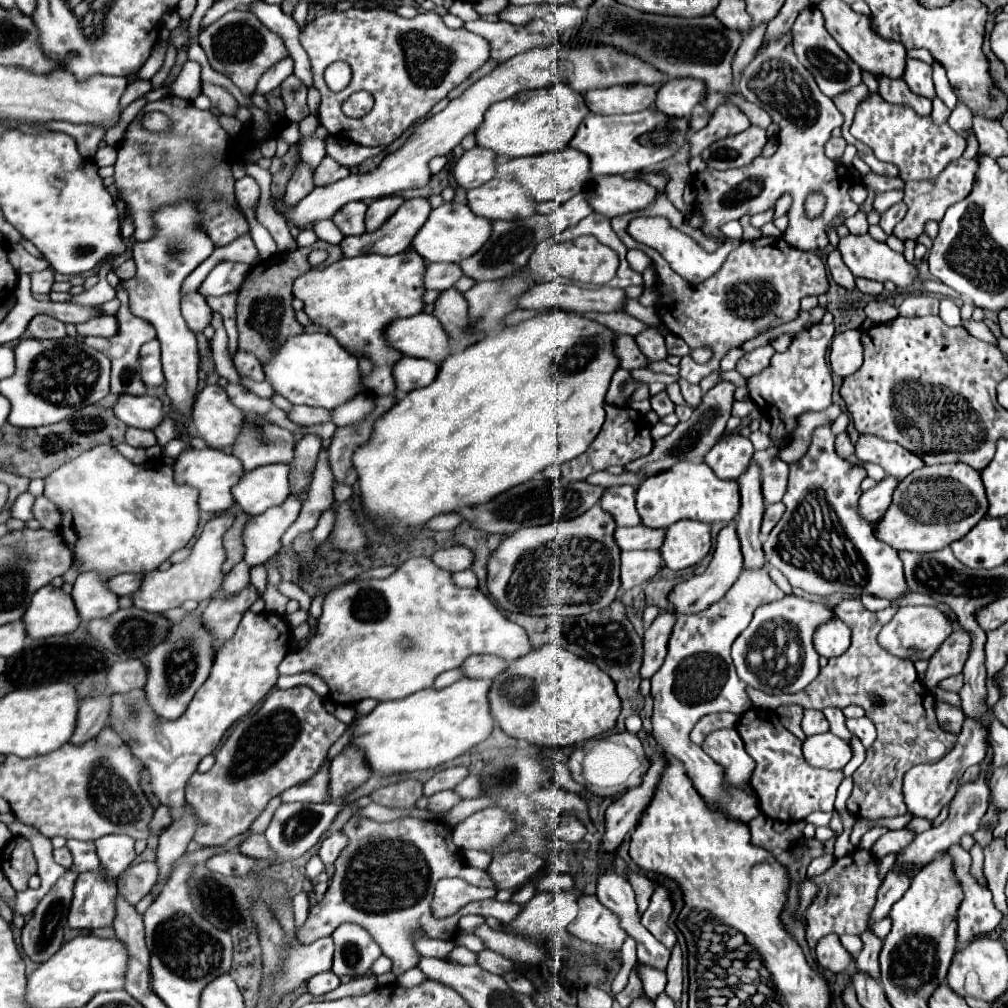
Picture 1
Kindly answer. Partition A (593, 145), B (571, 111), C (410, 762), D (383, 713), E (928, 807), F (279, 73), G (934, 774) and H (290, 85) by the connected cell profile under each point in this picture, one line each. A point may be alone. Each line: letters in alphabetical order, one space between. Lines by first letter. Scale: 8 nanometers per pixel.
A
B
C D
E G
F
H

